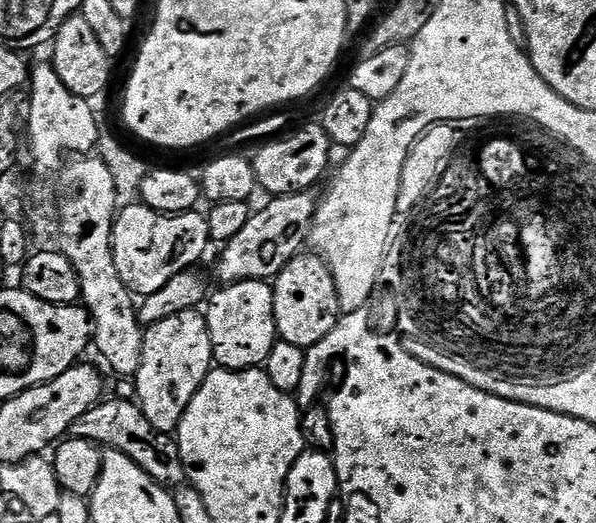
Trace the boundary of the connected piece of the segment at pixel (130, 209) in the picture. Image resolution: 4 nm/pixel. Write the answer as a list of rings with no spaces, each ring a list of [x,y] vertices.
[[[129,203],[120,210],[113,222],[113,258],[119,279],[130,293],[142,298],[150,297],[167,279],[175,279],[184,269],[192,269],[197,260],[211,245],[209,223],[200,212],[157,213],[151,207],[140,203]]]

